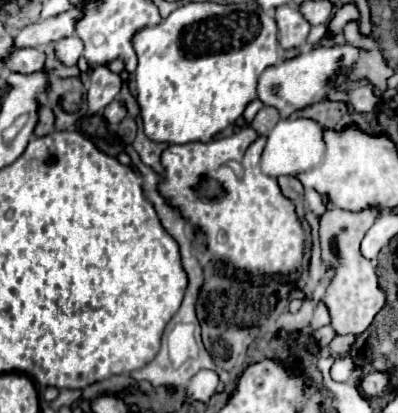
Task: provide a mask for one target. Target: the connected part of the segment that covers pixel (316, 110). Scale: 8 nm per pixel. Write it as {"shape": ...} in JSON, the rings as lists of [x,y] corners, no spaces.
{"shape":[[[326,100],[322,104],[310,106],[308,110],[302,110],[298,116],[306,116],[306,118],[314,118],[316,122],[320,122],[324,128],[334,128],[344,116],[346,116],[348,108],[344,102],[332,102]]]}

